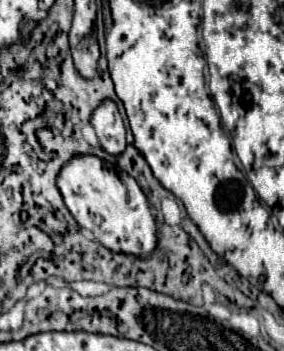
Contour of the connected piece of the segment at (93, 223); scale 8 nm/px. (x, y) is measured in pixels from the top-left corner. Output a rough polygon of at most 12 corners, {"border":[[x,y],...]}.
{"border":[[62,165],[56,187],[104,247],[156,249],[154,215],[126,171]]}

